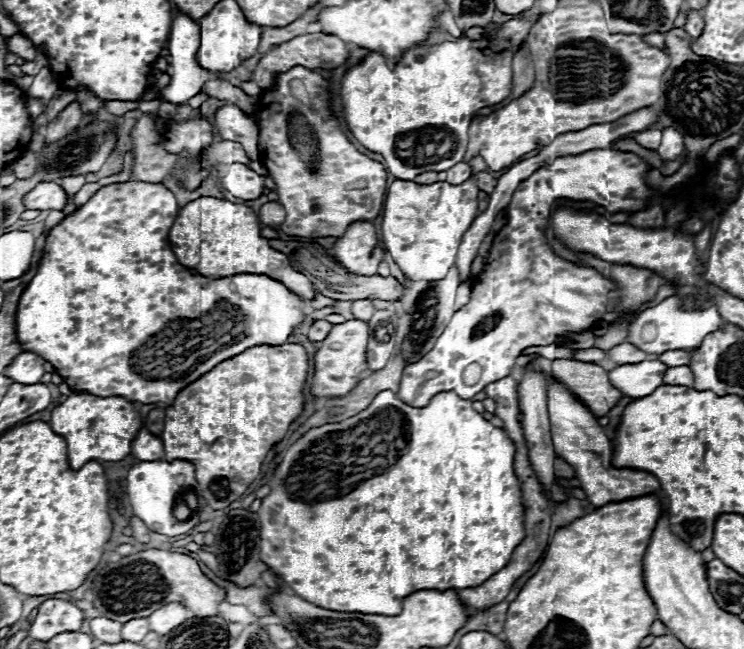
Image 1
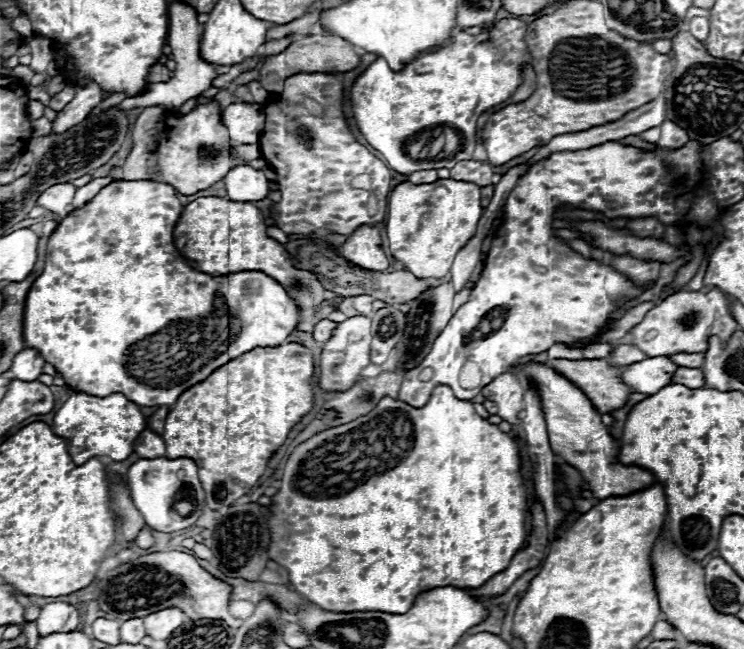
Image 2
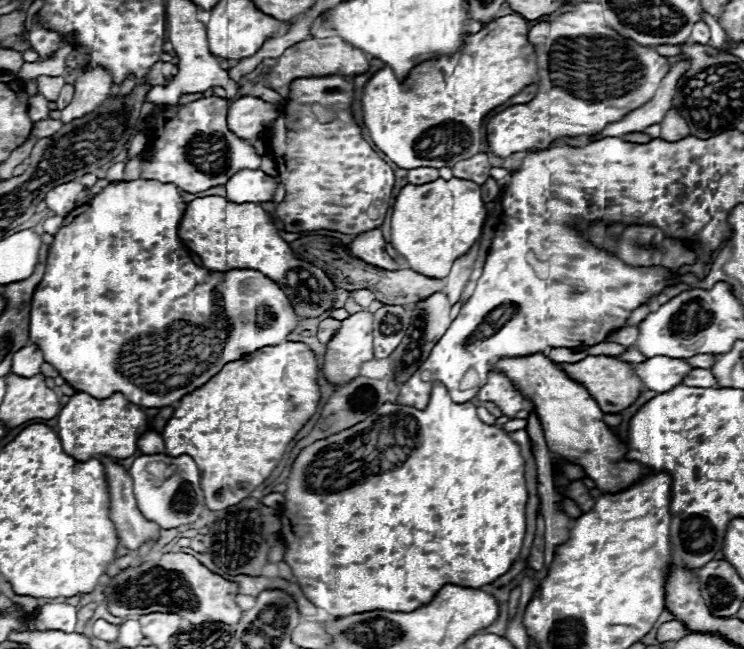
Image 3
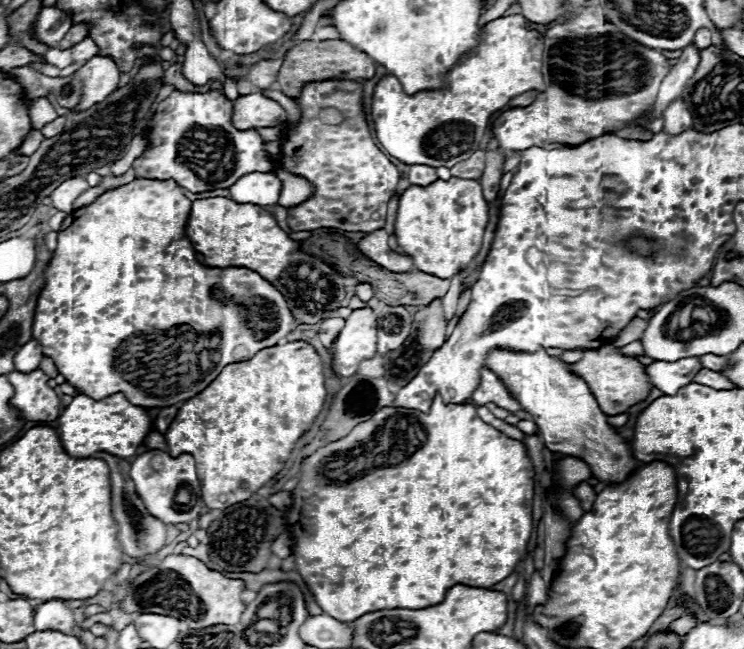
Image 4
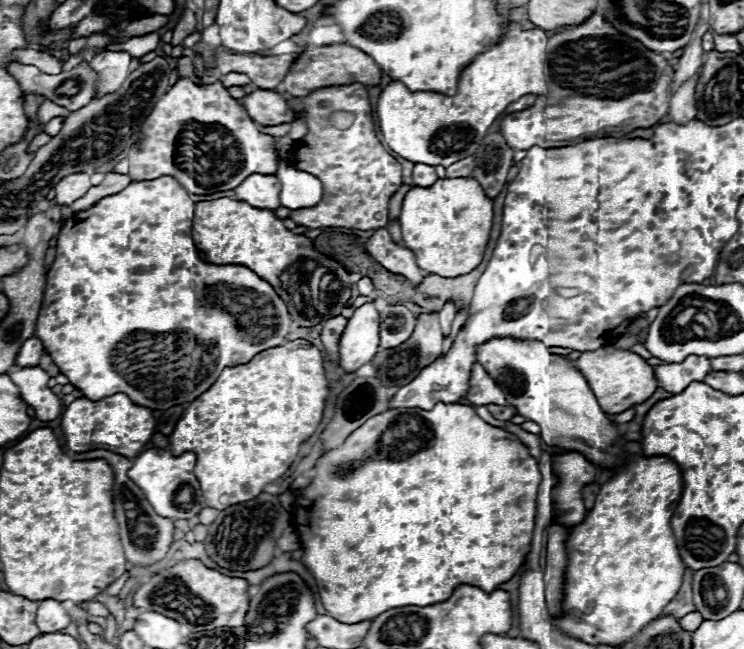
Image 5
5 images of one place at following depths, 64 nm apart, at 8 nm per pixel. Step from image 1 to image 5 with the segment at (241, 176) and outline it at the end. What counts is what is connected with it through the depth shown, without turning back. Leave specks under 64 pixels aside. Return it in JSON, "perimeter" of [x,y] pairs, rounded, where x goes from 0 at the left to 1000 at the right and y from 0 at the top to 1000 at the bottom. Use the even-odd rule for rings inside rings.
{"perimeter":[[[339,268],[323,287],[315,290],[317,308],[333,311],[341,320],[376,320],[376,280],[371,271],[363,268]]]}

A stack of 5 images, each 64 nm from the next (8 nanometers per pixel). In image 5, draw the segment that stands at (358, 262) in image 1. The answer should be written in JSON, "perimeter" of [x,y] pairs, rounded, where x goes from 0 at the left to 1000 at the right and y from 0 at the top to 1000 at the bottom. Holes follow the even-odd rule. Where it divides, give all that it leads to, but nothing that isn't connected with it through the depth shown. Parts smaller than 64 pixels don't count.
{"perimeter":[[[519,351],[503,357],[503,364],[492,373],[492,388],[522,419],[543,425],[554,441],[562,441],[570,428],[570,419],[559,407],[556,388],[546,379],[532,376]]]}

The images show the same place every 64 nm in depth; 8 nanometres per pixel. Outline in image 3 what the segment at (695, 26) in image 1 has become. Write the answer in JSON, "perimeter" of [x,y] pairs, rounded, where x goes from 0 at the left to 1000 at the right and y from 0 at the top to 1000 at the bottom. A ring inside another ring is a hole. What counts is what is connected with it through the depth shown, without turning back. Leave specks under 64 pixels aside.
{"perimeter":[[[941,34],[935,37],[935,43],[930,43],[930,55],[925,59],[927,68],[952,68],[954,65],[954,46],[949,40],[949,34]]]}

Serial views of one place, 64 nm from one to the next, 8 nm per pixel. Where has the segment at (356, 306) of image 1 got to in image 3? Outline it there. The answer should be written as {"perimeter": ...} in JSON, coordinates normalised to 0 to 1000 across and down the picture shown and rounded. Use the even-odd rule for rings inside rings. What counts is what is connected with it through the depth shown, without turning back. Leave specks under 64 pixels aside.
{"perimeter":[[[487,444],[487,447],[478,447],[478,450],[473,453],[473,459],[492,478],[492,475],[497,471],[497,465],[500,465],[505,456],[503,456],[503,450],[497,450],[495,444]]]}

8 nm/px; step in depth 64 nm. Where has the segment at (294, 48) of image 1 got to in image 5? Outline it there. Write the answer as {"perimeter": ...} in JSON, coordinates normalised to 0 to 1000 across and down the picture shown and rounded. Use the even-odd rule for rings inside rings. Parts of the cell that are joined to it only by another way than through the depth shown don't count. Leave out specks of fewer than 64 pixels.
{"perimeter":[[[446,68],[438,74],[419,74],[414,71],[409,83],[395,99],[392,111],[382,120],[379,136],[392,148],[414,148],[422,139],[449,133],[449,129],[487,129],[487,133],[508,133],[513,123],[513,108],[508,99],[489,83],[487,77],[468,71],[468,68]]]}

